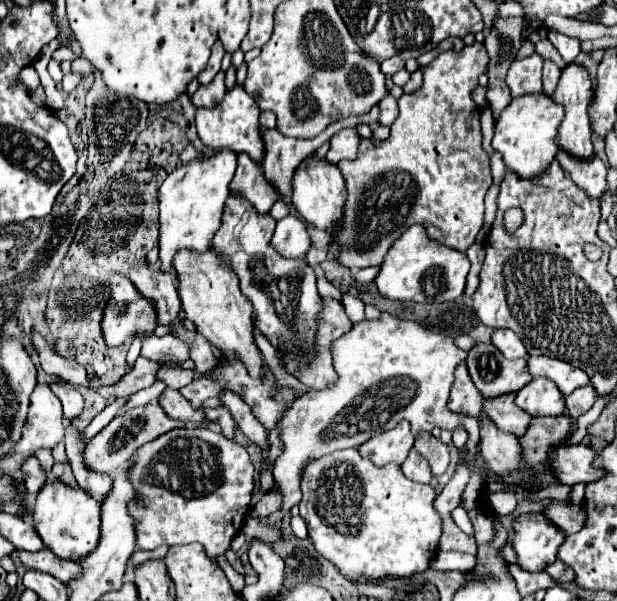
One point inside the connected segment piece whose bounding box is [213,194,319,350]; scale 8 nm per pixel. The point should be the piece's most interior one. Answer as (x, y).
(286, 315)

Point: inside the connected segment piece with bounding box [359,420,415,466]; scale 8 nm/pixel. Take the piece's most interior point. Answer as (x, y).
(392, 446)

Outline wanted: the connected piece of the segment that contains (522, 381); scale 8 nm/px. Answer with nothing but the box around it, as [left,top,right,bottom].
[465,342,533,398]

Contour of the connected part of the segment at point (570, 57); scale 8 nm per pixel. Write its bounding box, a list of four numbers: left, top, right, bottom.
[548,30,581,64]

